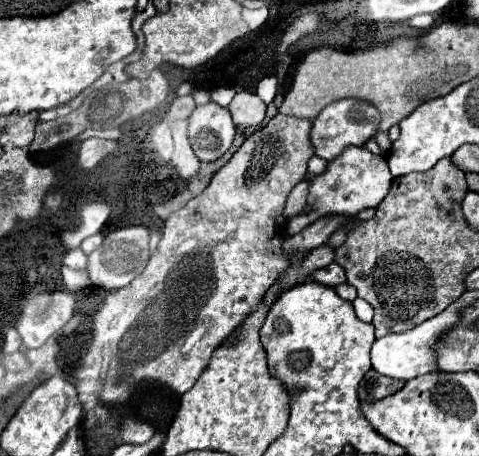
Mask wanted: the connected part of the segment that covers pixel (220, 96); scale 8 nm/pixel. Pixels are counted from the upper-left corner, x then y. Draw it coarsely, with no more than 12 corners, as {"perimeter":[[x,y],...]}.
{"perimeter":[[219,87],[211,91],[215,103],[227,107],[231,103],[235,89]]}

